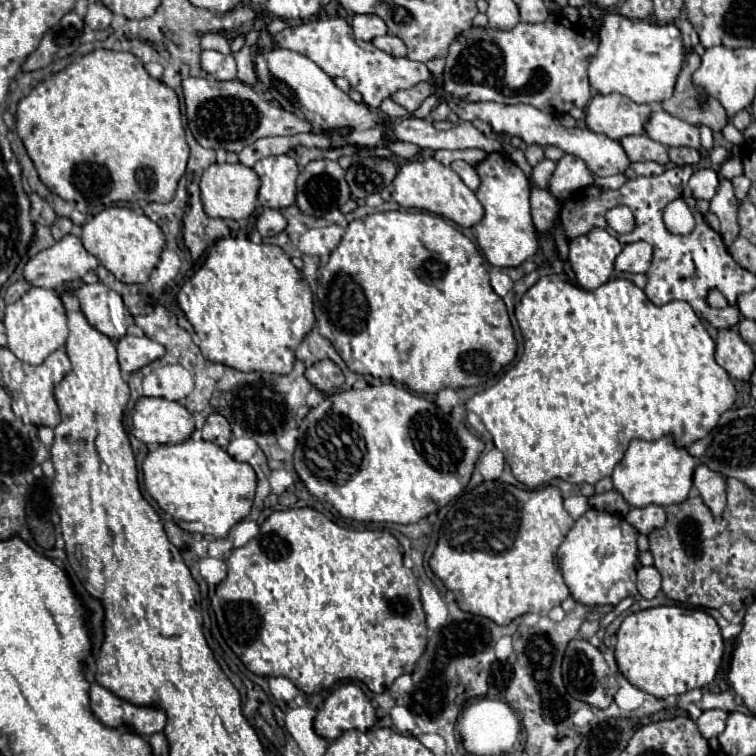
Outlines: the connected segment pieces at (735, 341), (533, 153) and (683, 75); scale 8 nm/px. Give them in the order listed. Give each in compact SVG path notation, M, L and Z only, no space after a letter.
M719 329L715 339L715 359L717 363L735 379L749 381L755 371L755 359L751 347L739 337L735 329Z
M529 145L529 147L525 149L525 157L527 157L527 161L535 167L539 161L545 159L545 157L543 157L543 147L541 147L541 145Z
M691 53L685 67L679 73L675 93L671 99L663 101L663 109L685 123L705 125L713 133L719 133L729 123L729 115L725 115L721 103L713 99L709 93L707 93L707 101L703 101L705 89L697 87L691 81L691 75L699 65L701 65L701 57L697 53Z

